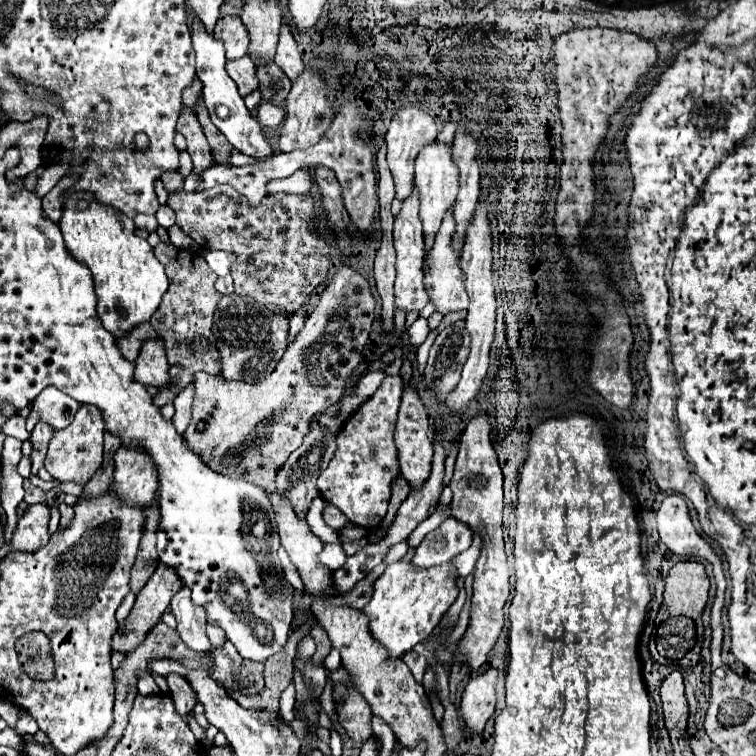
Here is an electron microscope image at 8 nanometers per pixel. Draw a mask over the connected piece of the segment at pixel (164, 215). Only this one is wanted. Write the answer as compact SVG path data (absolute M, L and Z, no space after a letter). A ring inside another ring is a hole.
M162 205L162 207L158 209L158 213L156 213L156 219L158 219L158 225L160 225L160 227L168 229L168 227L174 225L176 215L174 215L174 211L172 211L168 205Z

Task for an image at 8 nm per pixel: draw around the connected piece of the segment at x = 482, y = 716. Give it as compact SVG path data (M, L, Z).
M488 669L482 675L476 675L468 681L462 701L460 701L460 713L466 723L466 727L474 735L484 733L484 725L494 713L496 705L496 681L498 681L498 671Z

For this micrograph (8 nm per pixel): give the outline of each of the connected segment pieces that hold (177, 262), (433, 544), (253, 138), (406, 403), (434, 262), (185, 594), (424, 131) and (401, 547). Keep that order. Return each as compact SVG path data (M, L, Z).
M160 243L154 249L154 255L164 265L166 275L170 279L170 287L164 293L158 311L150 319L150 325L164 339L164 347L170 363L170 377L172 377L172 385L168 389L158 391L158 395L154 397L154 405L162 407L174 401L176 395L186 385L192 383L198 371L204 371L210 375L220 373L220 353L216 349L216 339L212 335L212 319L214 319L214 309L222 299L222 295L214 289L216 273L208 267L208 263L200 255L188 249L170 247L164 243Z
M448 517L442 521L438 529L430 531L422 539L410 563L416 569L430 569L448 563L456 555L466 551L470 543L472 543L472 529L468 529L468 525L456 521L454 517Z
M192 21L190 25L192 31L192 41L194 41L194 51L196 51L196 77L202 81L202 97L206 103L206 109L210 113L212 123L218 127L218 131L232 143L232 147L236 147L240 153L254 157L254 159L266 159L270 155L274 155L272 145L268 143L262 125L256 121L256 117L246 109L244 99L240 97L236 85L232 83L232 79L228 77L224 65L226 65L226 57L224 57L224 45L214 39L214 35L206 33L204 27L200 25L200 21Z
M404 385L404 395L402 395L402 405L400 405L400 415L394 431L394 441L398 447L398 463L400 463L400 473L408 481L412 489L420 489L424 481L430 477L430 463L434 455L434 443L432 443L432 431L428 423L428 415L424 411L424 405L414 391L412 385Z
M452 211L446 215L442 227L440 227L440 233L436 235L436 243L434 247L430 249L426 261L424 261L424 289L430 297L430 303L434 303L436 311L442 313L442 315L448 315L452 311L460 311L460 309L466 309L468 307L468 295L466 295L466 289L464 289L464 273L460 269L460 259L458 255L454 253L452 249L452 235L454 235L454 217L452 217Z
M180 589L170 603L170 611L178 621L178 635L192 651L210 651L206 637L206 613L190 599L190 589Z
M412 103L402 105L402 109L398 111L398 115L392 119L390 129L386 133L386 159L396 183L396 199L404 201L410 193L412 193L412 181L414 181L414 161L420 155L420 149L424 149L424 145L428 145L432 139L436 139L438 129L436 123L430 115L426 115L422 109L414 107Z
M402 541L402 543L394 545L394 547L390 549L390 553L386 555L386 565L400 561L400 559L402 559L406 553L408 553L408 545L406 545L406 541Z

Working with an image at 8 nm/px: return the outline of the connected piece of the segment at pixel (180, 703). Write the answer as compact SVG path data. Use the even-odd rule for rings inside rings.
M168 675L166 681L168 681L168 687L170 687L170 695L172 695L172 699L174 699L174 707L176 707L178 715L186 721L188 713L190 713L190 711L194 709L194 705L196 705L196 695L194 695L194 691L190 689L188 681L186 681L184 677L180 677L180 675Z

